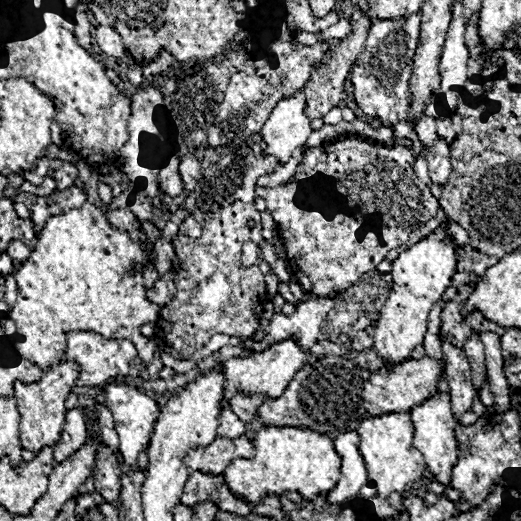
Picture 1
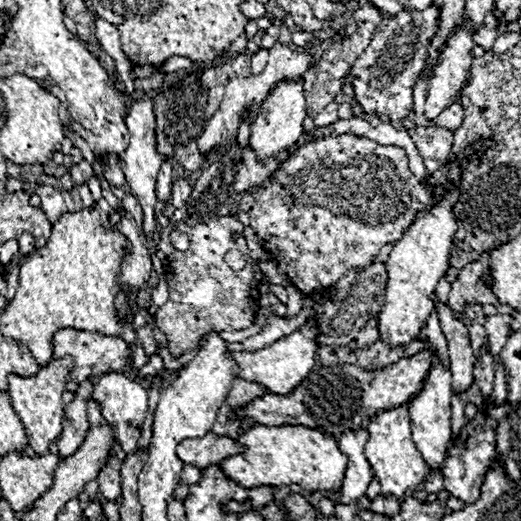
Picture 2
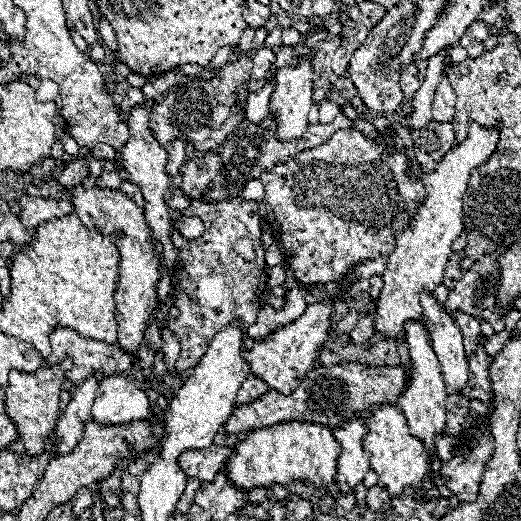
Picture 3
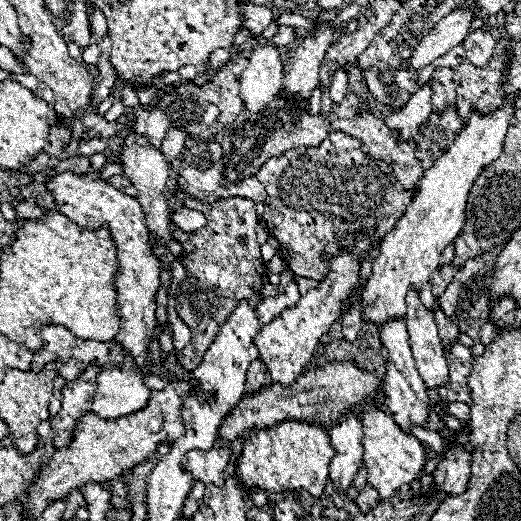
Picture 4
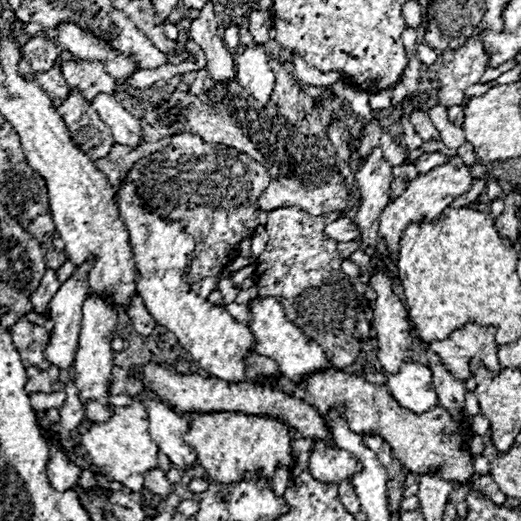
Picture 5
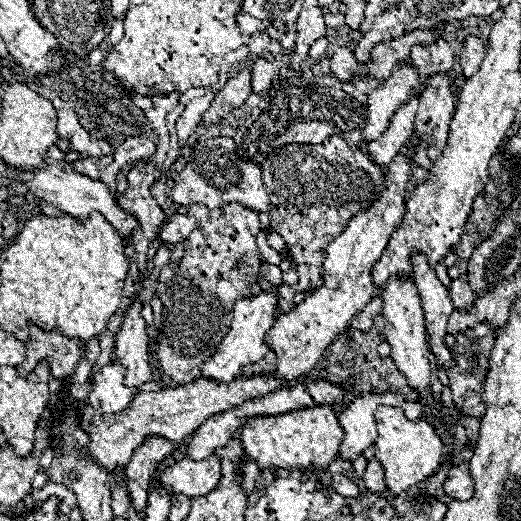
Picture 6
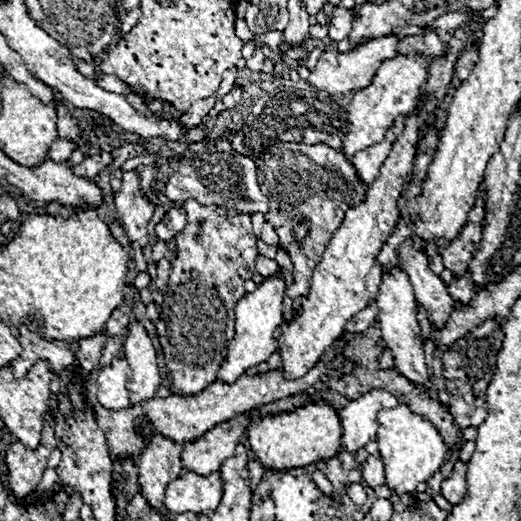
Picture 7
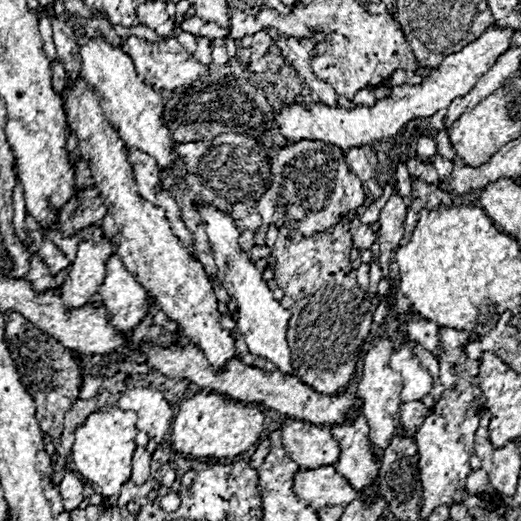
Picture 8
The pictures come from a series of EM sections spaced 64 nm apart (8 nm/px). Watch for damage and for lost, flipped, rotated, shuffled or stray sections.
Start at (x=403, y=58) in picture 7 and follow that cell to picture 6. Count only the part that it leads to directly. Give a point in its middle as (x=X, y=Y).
(x=390, y=96)

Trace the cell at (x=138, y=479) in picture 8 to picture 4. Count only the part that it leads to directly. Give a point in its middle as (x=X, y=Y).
(x=367, y=499)

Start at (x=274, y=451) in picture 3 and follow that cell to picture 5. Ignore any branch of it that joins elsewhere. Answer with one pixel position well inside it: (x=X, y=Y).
(x=227, y=445)

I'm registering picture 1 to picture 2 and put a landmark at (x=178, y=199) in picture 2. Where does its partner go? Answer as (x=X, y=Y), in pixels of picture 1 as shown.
(x=191, y=181)

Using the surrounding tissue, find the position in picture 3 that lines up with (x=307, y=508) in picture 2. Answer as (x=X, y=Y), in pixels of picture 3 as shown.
(x=303, y=506)

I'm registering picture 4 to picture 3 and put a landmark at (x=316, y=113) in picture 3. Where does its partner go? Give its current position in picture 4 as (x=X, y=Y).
(x=318, y=112)

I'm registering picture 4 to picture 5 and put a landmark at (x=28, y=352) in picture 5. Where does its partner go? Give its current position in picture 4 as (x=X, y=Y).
(x=459, y=370)

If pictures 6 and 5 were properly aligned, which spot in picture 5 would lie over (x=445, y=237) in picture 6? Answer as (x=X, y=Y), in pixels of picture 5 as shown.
(x=69, y=223)

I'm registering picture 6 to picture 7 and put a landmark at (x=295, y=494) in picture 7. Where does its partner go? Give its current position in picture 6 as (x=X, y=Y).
(x=291, y=491)

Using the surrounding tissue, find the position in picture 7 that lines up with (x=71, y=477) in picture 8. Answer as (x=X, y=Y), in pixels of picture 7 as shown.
(x=451, y=473)

